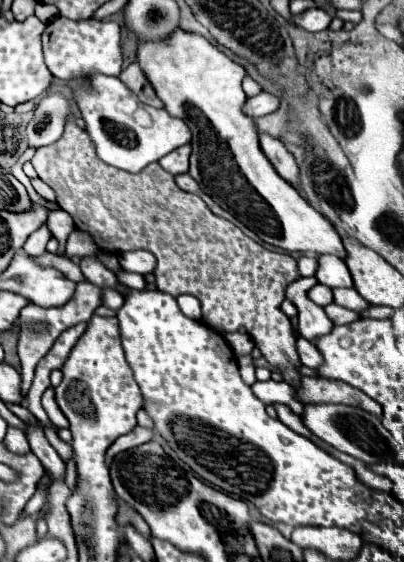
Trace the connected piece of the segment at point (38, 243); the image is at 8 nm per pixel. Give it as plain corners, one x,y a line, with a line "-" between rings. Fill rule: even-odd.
42,226
38,232
34,232
34,234
30,236
30,240
26,240
24,252
26,252
28,256
42,256
42,254
46,252
46,242
48,242
50,238
52,238
52,234
50,234
48,226

